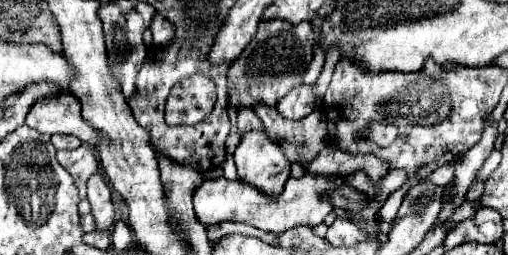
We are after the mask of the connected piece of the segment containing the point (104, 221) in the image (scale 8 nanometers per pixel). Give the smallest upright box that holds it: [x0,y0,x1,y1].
[88,175,116,231]

